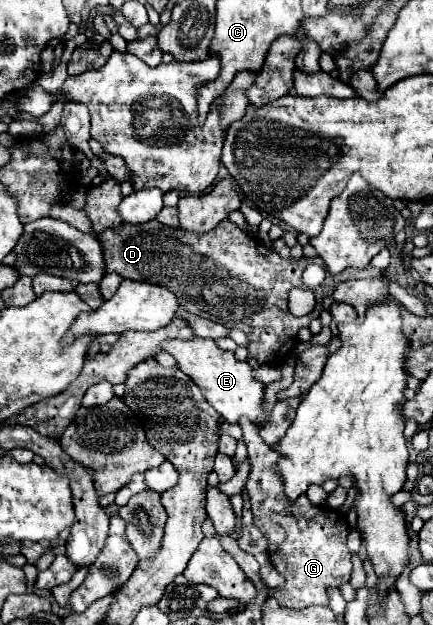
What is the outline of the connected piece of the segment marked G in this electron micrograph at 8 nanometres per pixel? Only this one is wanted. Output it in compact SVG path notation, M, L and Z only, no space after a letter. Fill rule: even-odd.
M251 471L247 479L247 493L251 501L253 511L253 523L261 533L267 533L267 553L275 567L275 571L285 579L285 583L277 589L273 589L273 597L289 609L305 609L309 605L325 605L327 607L327 587L341 587L343 583L349 583L353 565L351 565L351 553L347 549L347 517L331 507L315 507L307 499L307 495L301 495L295 503L289 503L283 495L283 483L277 471Z

